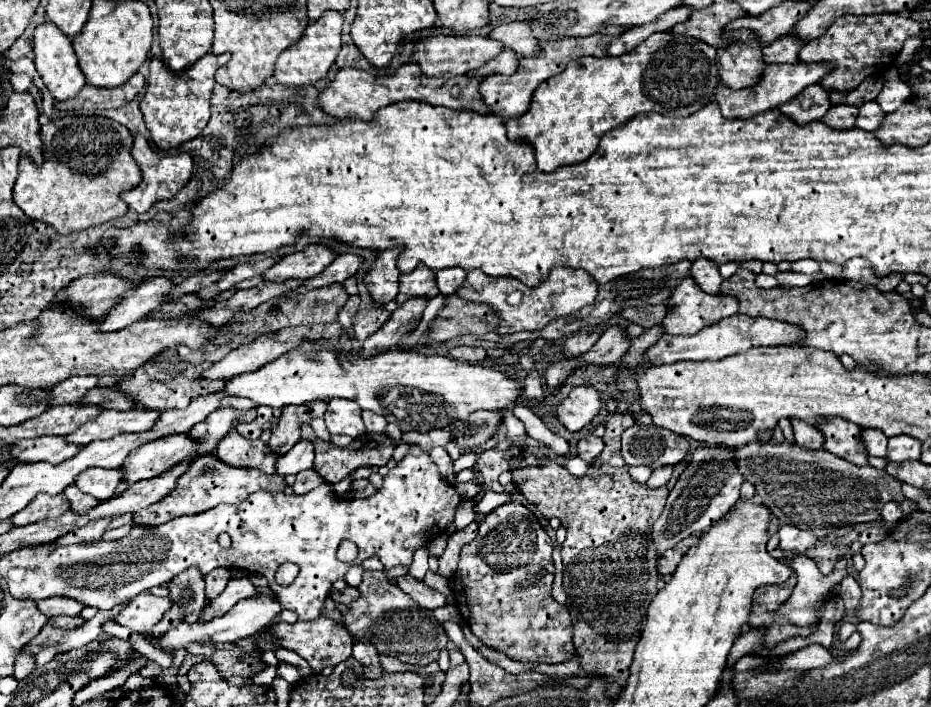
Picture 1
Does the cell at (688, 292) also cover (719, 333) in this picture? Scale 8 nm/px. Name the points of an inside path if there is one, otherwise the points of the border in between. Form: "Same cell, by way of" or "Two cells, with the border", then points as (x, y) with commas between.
Two cells, with the border (665, 333), (669, 335), (694, 335), (700, 332), (702, 328), (713, 326), (738, 313)

